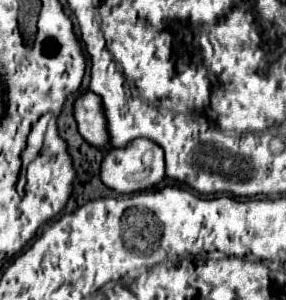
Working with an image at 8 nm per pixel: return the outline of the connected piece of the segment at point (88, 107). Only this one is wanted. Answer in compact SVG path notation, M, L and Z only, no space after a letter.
M85 93L75 101L75 119L79 133L87 143L97 149L111 151L111 141L107 139L107 121L101 107L101 99L95 93Z

